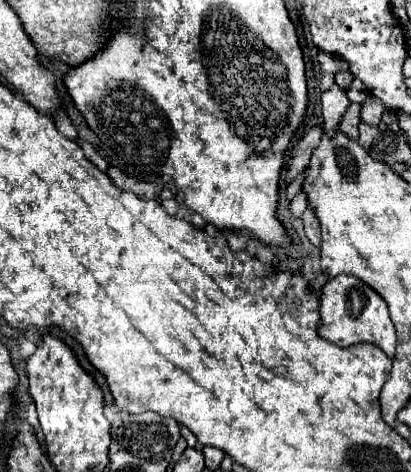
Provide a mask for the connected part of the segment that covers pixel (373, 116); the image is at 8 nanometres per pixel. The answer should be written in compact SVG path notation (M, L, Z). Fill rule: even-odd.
M369 96L363 104L361 104L361 122L373 124L377 126L381 122L381 116L385 112L385 106L381 100L377 100L375 96Z

